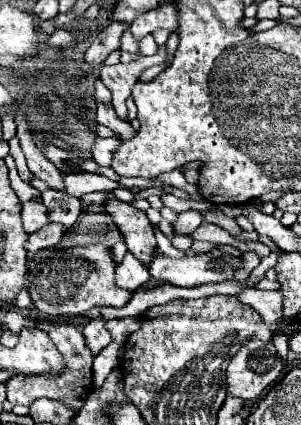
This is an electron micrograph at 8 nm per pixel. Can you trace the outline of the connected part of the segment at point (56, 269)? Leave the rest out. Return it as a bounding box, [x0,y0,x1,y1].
[27,243,131,317]

